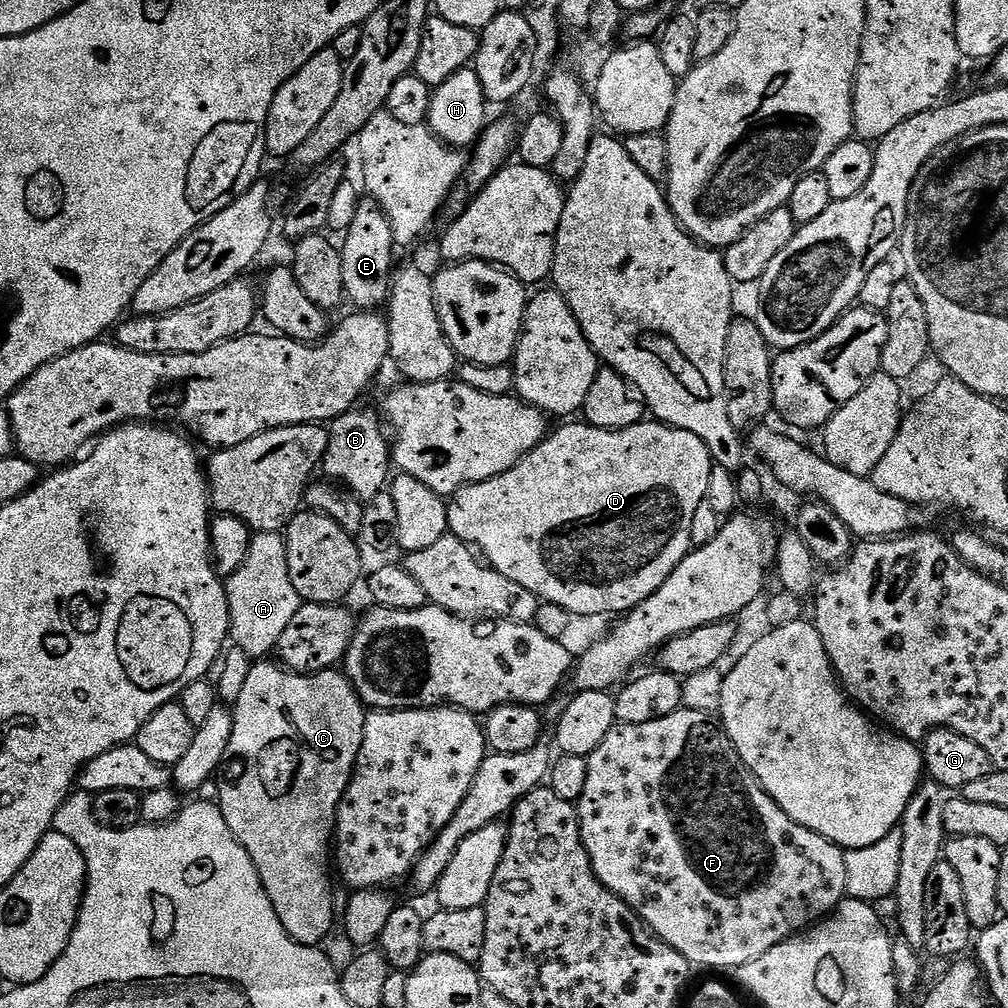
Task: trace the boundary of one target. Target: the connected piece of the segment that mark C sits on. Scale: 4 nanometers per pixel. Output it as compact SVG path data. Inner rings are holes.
M273 662L253 663L250 675L242 686L242 694L238 694L235 705L232 708L234 718L234 734L230 734L230 746L226 746L222 776L225 780L219 781L220 798L219 805L222 810L222 818L226 818L226 826L234 834L234 838L250 854L254 866L258 870L258 878L262 878L262 886L272 903L274 914L278 914L278 922L286 930L288 937L307 948L323 945L323 940L332 932L332 923L337 923L338 915L332 904L334 885L328 877L328 864L330 868L330 849L334 844L334 829L336 827L336 811L340 809L342 798L346 794L346 786L352 777L352 771L358 758L358 750L362 750L362 738L364 737L364 717L366 705L360 700L354 686L348 681L347 675L340 670L326 672L289 672L279 663Z

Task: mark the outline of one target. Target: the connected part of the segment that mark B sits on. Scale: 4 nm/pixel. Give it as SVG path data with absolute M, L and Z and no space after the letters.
M352 409L329 423L327 450L322 461L322 470L329 475L327 476L329 479L343 484L357 499L366 502L387 487L392 472L392 463L391 443L387 433L382 432L379 415L362 409Z

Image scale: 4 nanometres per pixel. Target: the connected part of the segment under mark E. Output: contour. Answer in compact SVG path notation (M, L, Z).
M370 198L361 199L358 206L358 212L354 214L354 222L350 222L348 231L343 233L342 247L340 248L340 257L342 258L342 282L344 283L344 294L347 303L356 310L380 310L388 303L388 293L392 291L392 273L394 263L392 264L392 251L394 245L392 242L392 231L390 222L386 214Z

